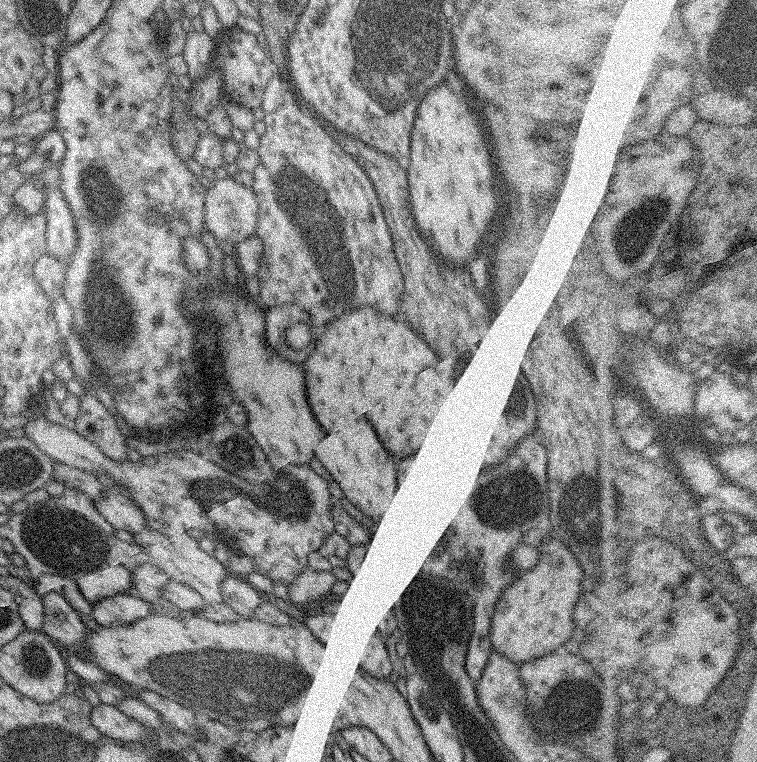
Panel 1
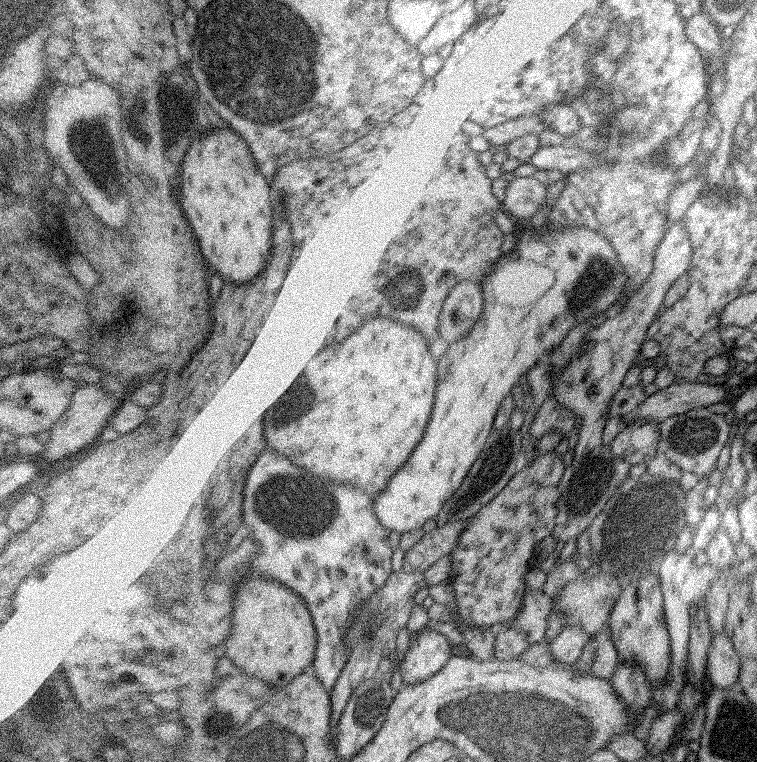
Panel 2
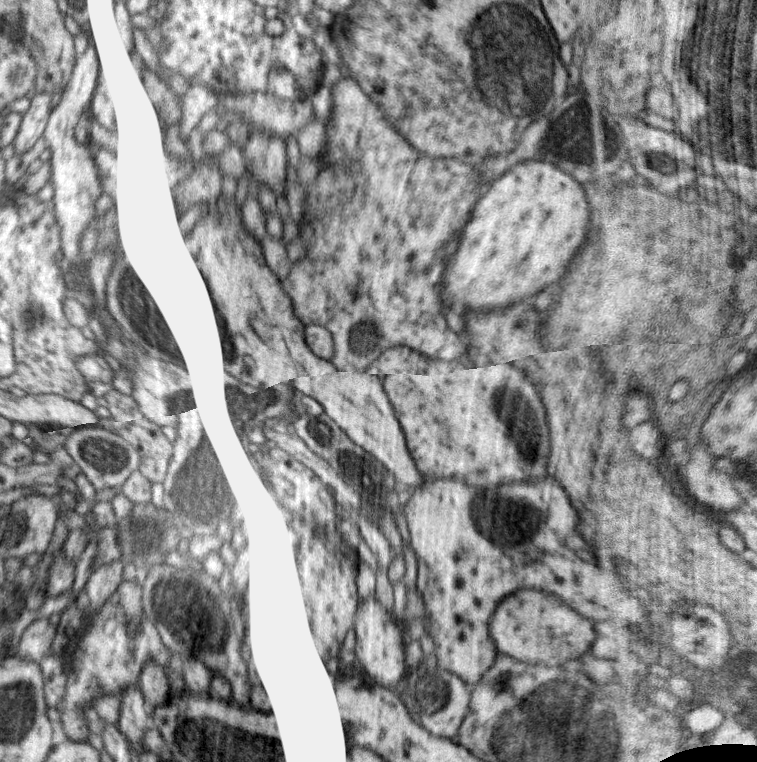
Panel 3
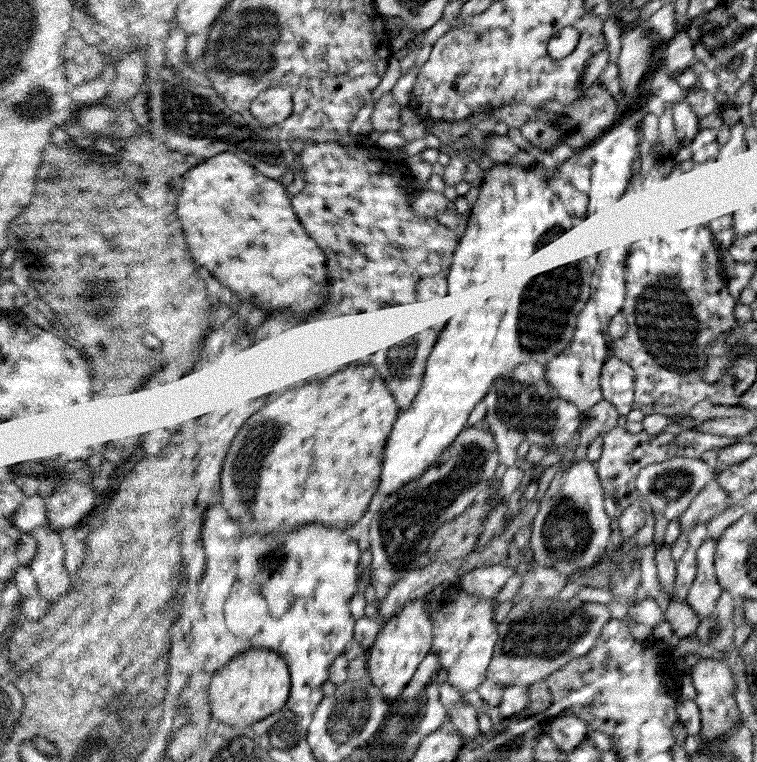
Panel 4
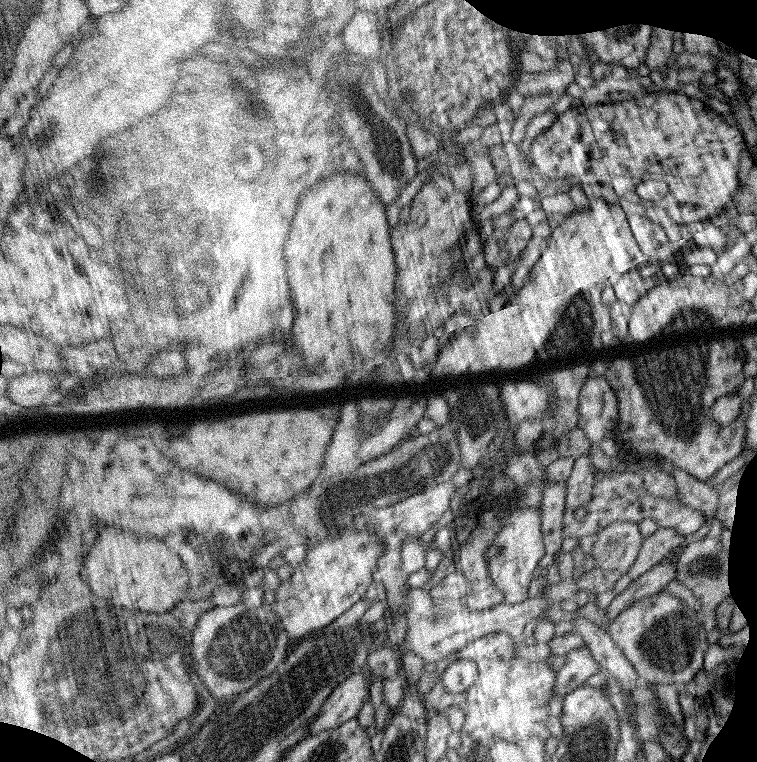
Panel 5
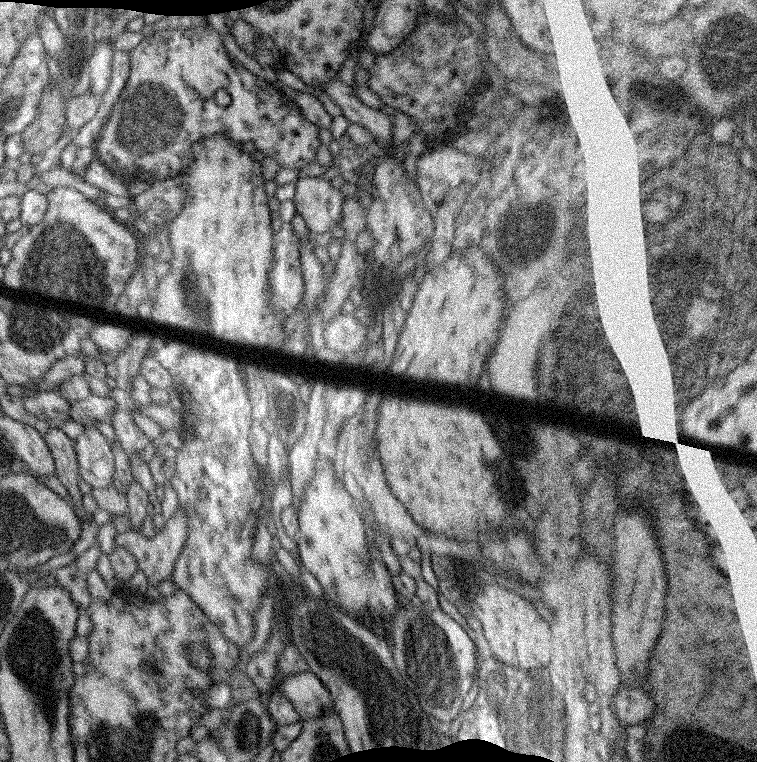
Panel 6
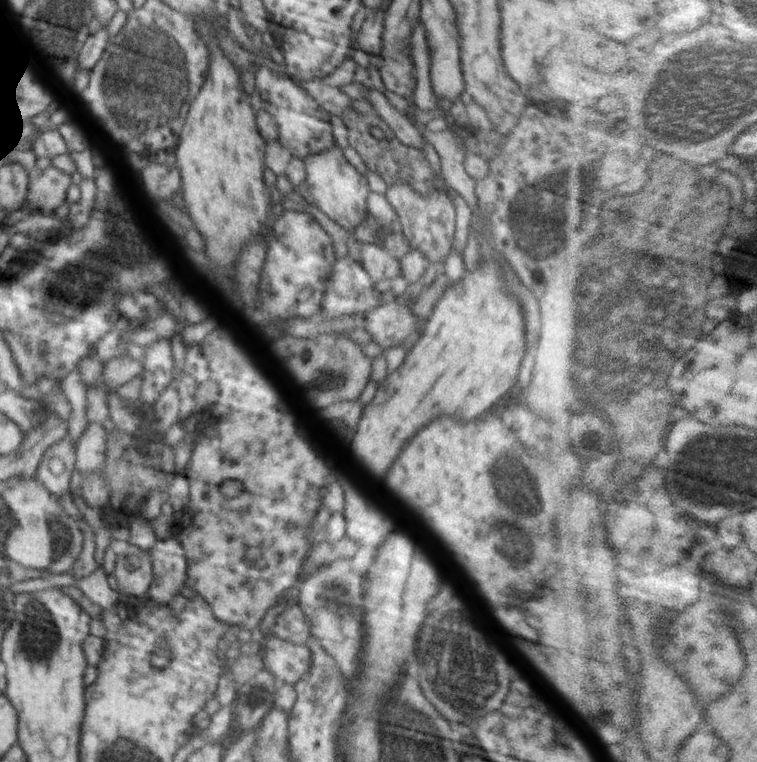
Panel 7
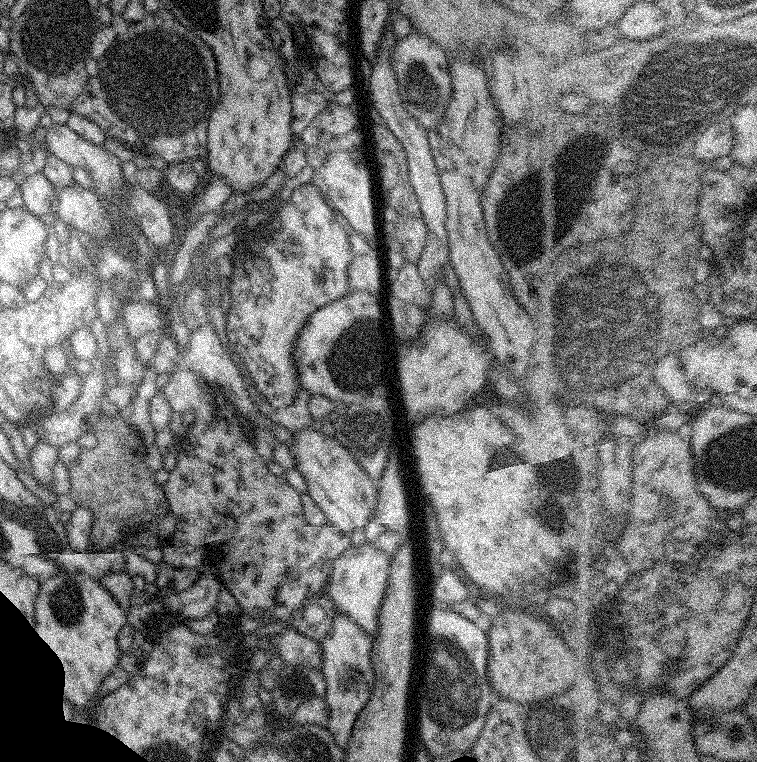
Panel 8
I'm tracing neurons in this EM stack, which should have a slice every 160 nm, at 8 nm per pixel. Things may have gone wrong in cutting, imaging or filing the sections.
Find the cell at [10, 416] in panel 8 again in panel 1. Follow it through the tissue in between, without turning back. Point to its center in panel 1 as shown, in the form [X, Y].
[17, 341]

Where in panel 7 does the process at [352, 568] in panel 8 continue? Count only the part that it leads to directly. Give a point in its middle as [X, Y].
[332, 597]

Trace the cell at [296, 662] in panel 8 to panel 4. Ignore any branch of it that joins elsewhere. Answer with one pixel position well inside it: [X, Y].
[434, 757]

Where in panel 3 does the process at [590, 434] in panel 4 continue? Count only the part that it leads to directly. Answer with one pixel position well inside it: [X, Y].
[127, 414]

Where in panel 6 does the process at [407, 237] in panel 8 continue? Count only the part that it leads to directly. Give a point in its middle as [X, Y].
[402, 228]

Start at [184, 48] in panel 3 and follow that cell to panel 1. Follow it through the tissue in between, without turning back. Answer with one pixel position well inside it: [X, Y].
[246, 70]

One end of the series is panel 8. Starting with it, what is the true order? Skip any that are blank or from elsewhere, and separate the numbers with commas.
8, 7, 6, 5, 4, 3, 2, 1

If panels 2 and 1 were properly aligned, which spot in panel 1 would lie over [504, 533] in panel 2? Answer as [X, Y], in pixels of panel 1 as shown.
[263, 499]

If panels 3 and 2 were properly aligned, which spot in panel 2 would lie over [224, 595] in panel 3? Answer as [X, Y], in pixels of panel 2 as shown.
[537, 591]

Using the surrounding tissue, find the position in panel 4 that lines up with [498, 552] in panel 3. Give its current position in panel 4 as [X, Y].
[279, 591]

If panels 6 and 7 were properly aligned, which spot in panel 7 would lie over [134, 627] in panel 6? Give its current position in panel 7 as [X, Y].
[135, 626]

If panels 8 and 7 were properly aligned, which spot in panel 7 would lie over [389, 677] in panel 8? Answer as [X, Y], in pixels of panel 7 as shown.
[358, 672]

